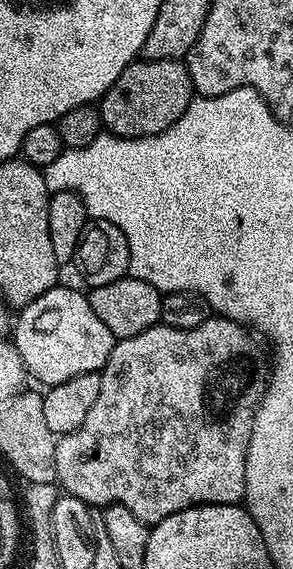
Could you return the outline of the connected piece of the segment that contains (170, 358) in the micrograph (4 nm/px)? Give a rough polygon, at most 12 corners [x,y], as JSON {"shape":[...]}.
{"shape":[[219,315],[119,338],[59,488],[149,527],[241,504],[269,354]]}

